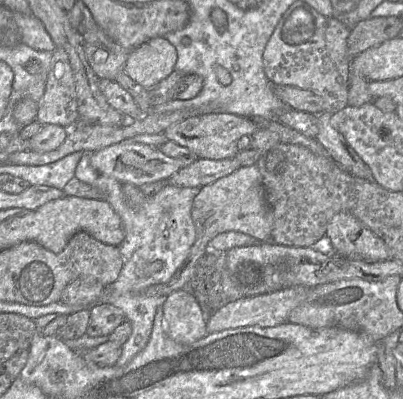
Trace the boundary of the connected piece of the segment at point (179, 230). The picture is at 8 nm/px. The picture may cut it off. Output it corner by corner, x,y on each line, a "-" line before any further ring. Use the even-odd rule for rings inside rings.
90,153
80,158
74,178
90,184
101,191
114,211
120,216
125,238
118,246
123,266
118,278
106,286
98,303
108,303
124,312
125,319
132,326
129,339
122,345
121,356
116,366
127,365
147,345
156,310
162,306
166,297
146,297
144,290
153,285
167,283
188,259
195,243
196,229
191,217
193,200
199,193
199,187
177,187
167,184
161,191
146,198
144,203
133,208
127,204
122,194
122,184
113,177
106,176
94,169
90,163

